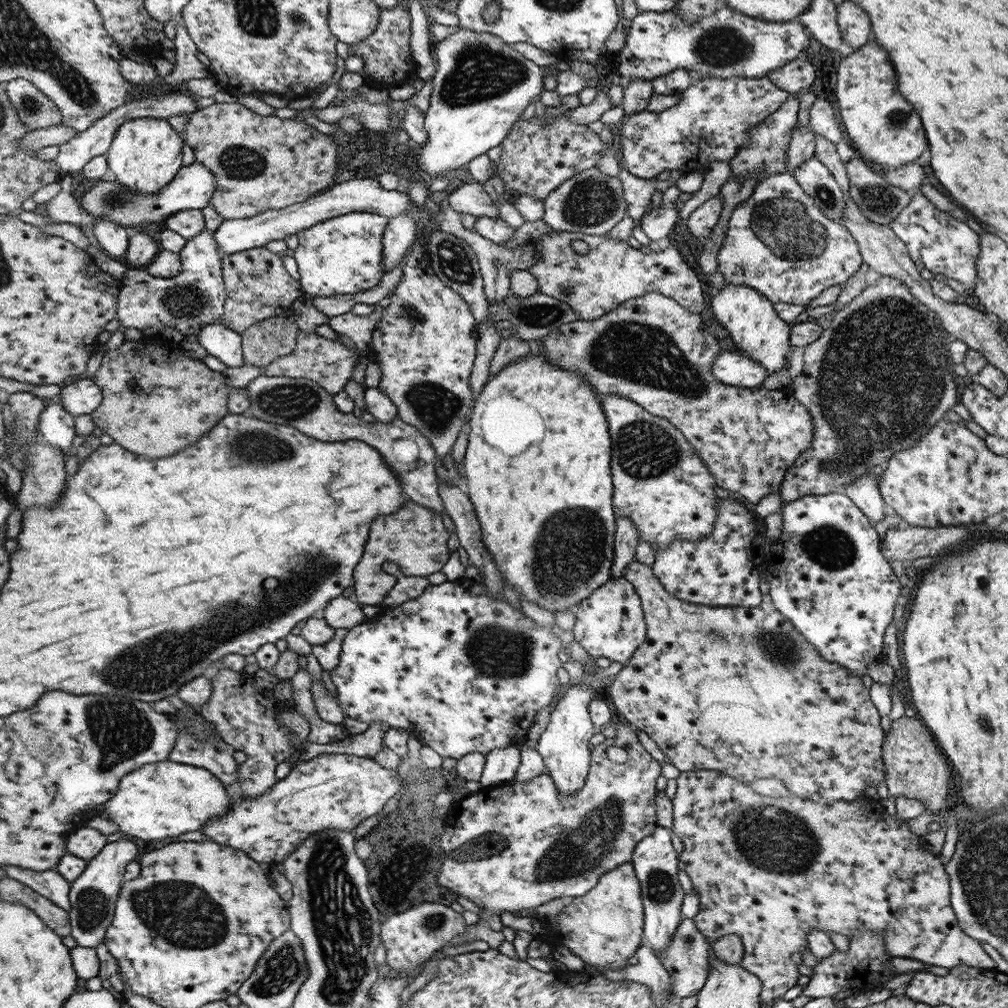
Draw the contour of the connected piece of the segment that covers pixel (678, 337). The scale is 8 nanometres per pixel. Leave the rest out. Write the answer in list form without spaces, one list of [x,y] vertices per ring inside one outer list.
[[[651,292],[643,294],[638,298],[633,298],[631,301],[623,302],[618,305],[610,313],[605,314],[604,317],[597,320],[579,320],[564,324],[553,330],[549,335],[540,339],[540,347],[538,348],[539,354],[546,354],[555,366],[562,366],[564,370],[574,370],[583,374],[583,378],[587,379],[592,387],[600,395],[618,395],[624,398],[632,399],[634,402],[639,403],[647,411],[651,412],[660,418],[668,419],[676,427],[682,431],[686,436],[688,442],[694,447],[706,465],[710,467],[710,471],[715,475],[720,488],[728,490],[729,492],[738,492],[746,498],[747,501],[756,505],[764,496],[768,494],[778,493],[783,484],[783,478],[786,476],[788,469],[795,464],[799,456],[809,450],[814,438],[814,421],[807,406],[804,406],[793,394],[782,392],[779,389],[768,390],[765,388],[744,388],[740,386],[728,386],[727,383],[722,383],[715,377],[712,366],[714,360],[720,352],[720,346],[716,342],[716,338],[704,328],[700,316],[678,303],[673,298],[668,298],[667,295],[660,294],[659,292]]]

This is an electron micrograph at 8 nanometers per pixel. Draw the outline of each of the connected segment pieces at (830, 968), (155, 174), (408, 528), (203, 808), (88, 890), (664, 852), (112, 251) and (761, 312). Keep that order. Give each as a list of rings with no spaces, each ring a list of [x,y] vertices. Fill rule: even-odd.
[[[864,931],[859,937],[850,937],[846,952],[834,949],[834,952],[811,968],[810,981],[803,986],[802,995],[807,997],[832,997],[838,992],[858,993],[860,991],[878,991],[883,984],[894,977],[895,972],[891,956],[886,952],[885,942],[880,933]]]
[[[151,117],[130,119],[117,128],[108,151],[109,176],[130,191],[141,194],[158,193],[171,185],[183,168],[184,139],[179,131],[164,119]]]
[[[407,500],[398,512],[383,514],[372,522],[362,560],[355,568],[355,595],[360,605],[380,605],[398,583],[398,578],[384,570],[386,562],[395,562],[404,576],[428,576],[441,571],[452,554],[451,541],[454,529],[451,522],[440,513]]]
[[[162,761],[142,765],[123,776],[116,797],[100,806],[99,816],[109,814],[119,830],[140,840],[164,840],[201,830],[213,818],[225,816],[232,799],[227,787],[204,767]]]
[[[121,838],[110,842],[98,856],[88,861],[84,872],[75,881],[70,882],[71,909],[68,912],[71,917],[71,935],[76,939],[78,946],[95,949],[104,942],[107,928],[114,920],[116,901],[124,883],[124,873],[136,856],[138,846],[132,840]]]
[[[659,826],[650,836],[643,838],[635,849],[631,862],[643,885],[644,914],[646,915],[643,943],[660,958],[660,953],[667,950],[676,929],[684,919],[680,908],[682,908],[685,894],[678,881],[679,857],[672,844],[671,829]]]
[[[102,219],[94,224],[93,233],[108,256],[117,259],[123,259],[126,256],[131,235],[126,227]]]
[[[728,282],[714,297],[711,307],[716,319],[728,330],[737,350],[750,355],[756,362],[763,363],[769,374],[782,370],[787,362],[790,366],[792,358],[791,327],[778,317],[774,311],[774,303],[767,295],[760,294],[755,287],[736,286]]]

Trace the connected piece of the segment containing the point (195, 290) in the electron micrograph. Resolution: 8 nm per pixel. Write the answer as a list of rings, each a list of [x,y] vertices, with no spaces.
[[[209,229],[191,238],[179,252],[183,269],[172,279],[160,279],[138,268],[127,268],[123,289],[120,290],[119,318],[120,326],[144,331],[155,327],[175,327],[187,339],[193,340],[202,332],[202,328],[212,324],[223,324],[225,316],[224,285],[222,265],[218,243]]]

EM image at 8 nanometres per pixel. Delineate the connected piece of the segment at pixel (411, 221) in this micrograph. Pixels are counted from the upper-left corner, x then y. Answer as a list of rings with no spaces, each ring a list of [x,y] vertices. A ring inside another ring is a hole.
[[[407,212],[390,219],[384,234],[384,273],[398,266],[401,258],[413,246],[416,240],[416,224],[415,218]]]

